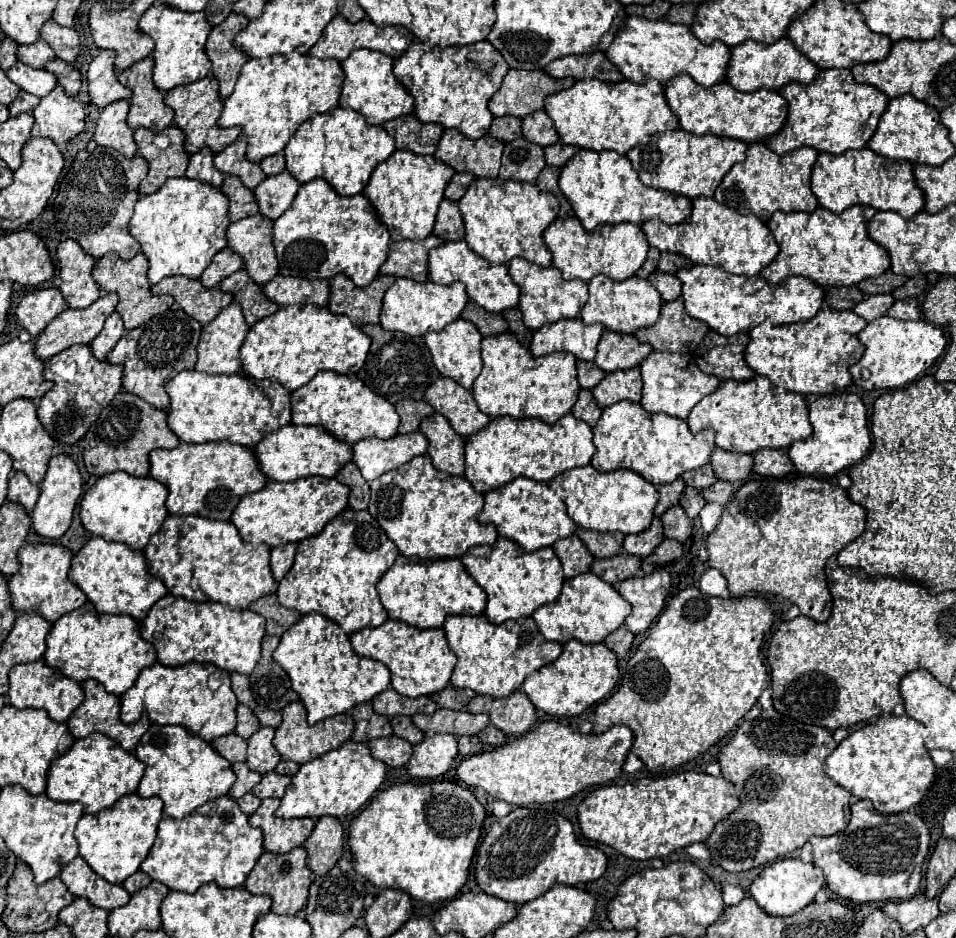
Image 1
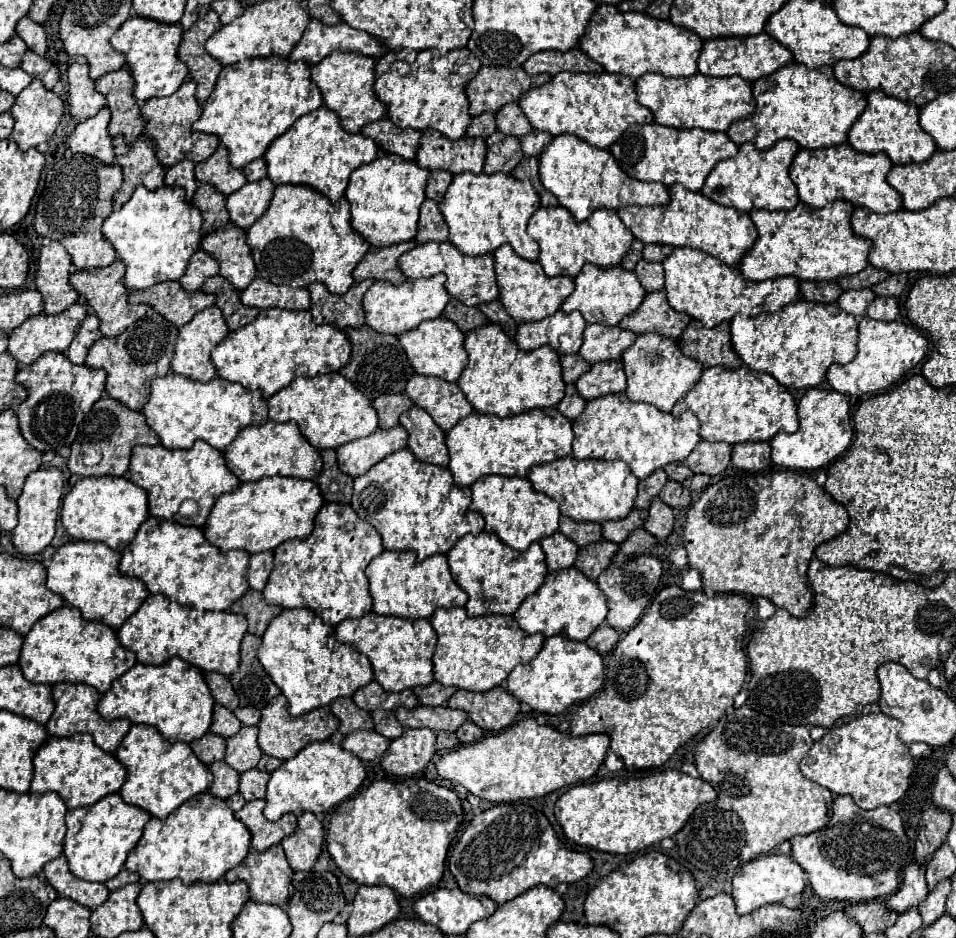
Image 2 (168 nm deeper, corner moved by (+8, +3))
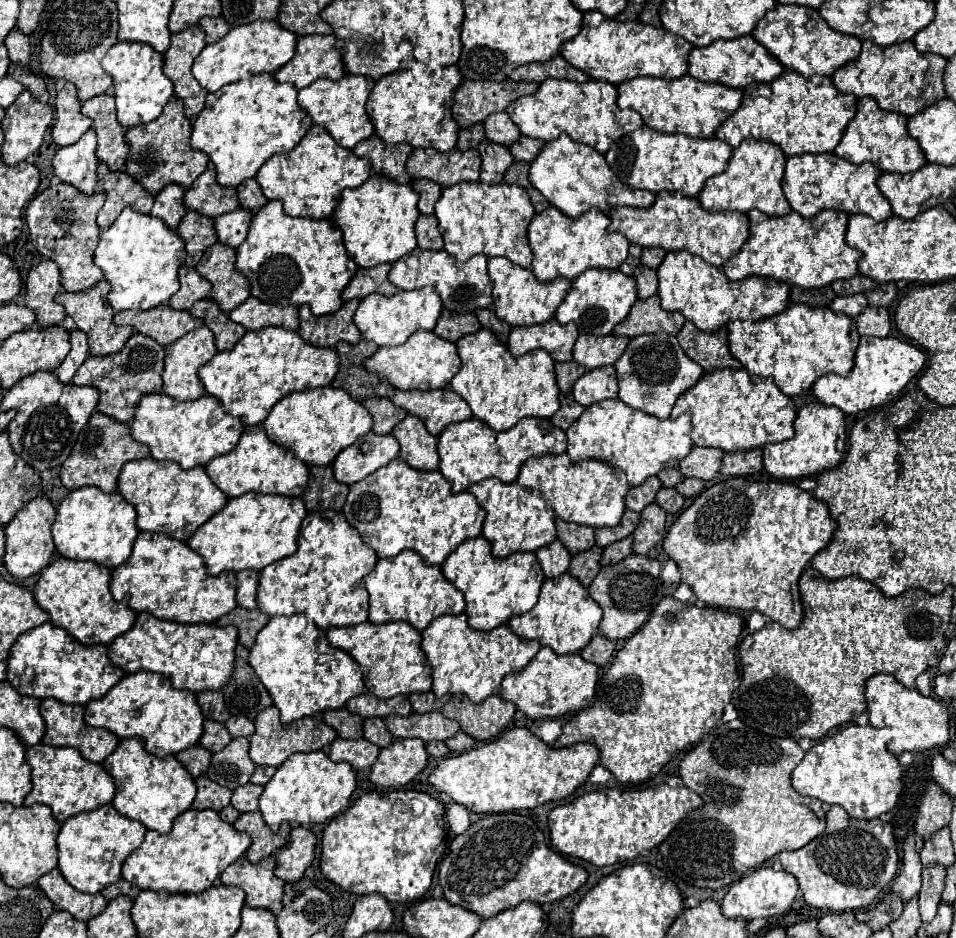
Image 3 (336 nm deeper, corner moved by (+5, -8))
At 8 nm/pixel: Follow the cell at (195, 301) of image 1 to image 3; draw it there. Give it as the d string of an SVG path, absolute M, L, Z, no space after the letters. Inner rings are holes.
M169 305L153 307L151 311L117 311L115 313L117 325L131 325L137 331L151 335L163 345L169 345L189 333L191 329L203 325L201 319L193 317L189 311L179 311Z

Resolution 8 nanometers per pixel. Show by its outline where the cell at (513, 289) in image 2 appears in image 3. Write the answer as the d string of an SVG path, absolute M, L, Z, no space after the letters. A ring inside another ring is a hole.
M491 257L489 259L489 277L493 281L493 303L495 313L499 319L509 323L511 327L527 327L537 325L543 321L553 319L557 307L563 303L571 289L571 281L555 279L549 283L541 283L531 269L523 269L505 257Z

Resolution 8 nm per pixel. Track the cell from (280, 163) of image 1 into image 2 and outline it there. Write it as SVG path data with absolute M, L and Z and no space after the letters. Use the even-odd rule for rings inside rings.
M258 158L258 160L250 162L250 164L246 164L242 168L242 172L244 172L248 182L256 182L256 180L266 178L266 162L264 162L264 158Z

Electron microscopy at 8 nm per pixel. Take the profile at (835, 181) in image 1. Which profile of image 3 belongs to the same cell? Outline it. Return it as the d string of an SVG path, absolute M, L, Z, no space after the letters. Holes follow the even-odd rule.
M807 153L787 159L781 185L793 211L797 211L807 219L821 213L821 209L837 209L849 215L863 213L873 217L875 221L885 221L893 215L893 211L889 201L883 197L883 193L877 187L879 177L881 177L881 169L875 167L873 163L855 165L855 163L847 163L845 159L833 153L821 153L821 155Z

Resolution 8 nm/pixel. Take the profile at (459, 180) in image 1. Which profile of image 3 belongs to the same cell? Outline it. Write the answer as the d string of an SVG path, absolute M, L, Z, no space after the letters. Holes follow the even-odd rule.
M417 179L413 181L413 187L419 191L419 211L425 215L431 215L435 209L435 203L439 201L441 195L441 185L431 181L431 179Z

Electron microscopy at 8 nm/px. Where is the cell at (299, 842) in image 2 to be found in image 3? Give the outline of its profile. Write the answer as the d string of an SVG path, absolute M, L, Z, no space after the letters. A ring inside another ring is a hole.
M305 827L291 829L291 839L287 847L275 851L277 859L275 873L279 873L281 879L287 883L299 881L315 859L315 845L317 845L317 835L311 829Z

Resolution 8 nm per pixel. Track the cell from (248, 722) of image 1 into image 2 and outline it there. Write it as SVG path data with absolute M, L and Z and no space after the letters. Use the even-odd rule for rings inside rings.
M216 704L214 706L214 720L212 720L212 726L210 726L210 732L218 734L218 736L224 736L224 738L230 738L232 734L236 734L240 730L240 722L238 718L224 706Z

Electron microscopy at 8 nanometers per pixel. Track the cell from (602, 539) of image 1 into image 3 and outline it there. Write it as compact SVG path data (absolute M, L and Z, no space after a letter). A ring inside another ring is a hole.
M561 519L555 521L555 527L557 527L557 539L571 551L571 555L587 551L595 545L595 529L591 527L567 523Z

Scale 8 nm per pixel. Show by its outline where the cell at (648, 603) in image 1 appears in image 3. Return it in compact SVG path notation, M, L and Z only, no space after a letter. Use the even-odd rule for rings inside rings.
M635 553L623 559L623 563L601 569L601 573L591 583L589 593L603 609L603 619L599 629L603 631L605 637L609 637L611 641L627 639L649 619L655 605L659 571L661 571L661 565L657 559L649 559Z

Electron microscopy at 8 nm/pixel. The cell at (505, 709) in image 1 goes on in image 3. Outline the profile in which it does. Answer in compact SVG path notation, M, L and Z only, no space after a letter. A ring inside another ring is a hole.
M453 695L441 711L447 719L455 719L469 737L489 741L507 729L517 707L499 695L491 695L479 705L471 703L465 695Z

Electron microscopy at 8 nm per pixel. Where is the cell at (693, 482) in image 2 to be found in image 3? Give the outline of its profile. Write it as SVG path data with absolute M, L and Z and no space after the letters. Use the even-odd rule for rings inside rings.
M685 479L683 483L679 483L679 487L675 487L683 497L697 497L703 491L705 483L699 479Z

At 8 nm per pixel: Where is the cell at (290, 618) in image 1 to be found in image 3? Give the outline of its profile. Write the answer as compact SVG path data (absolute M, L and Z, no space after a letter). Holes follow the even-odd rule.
M237 607L235 611L227 613L225 617L221 617L217 623L219 625L235 625L239 629L239 643L247 649L251 649L255 645L255 637L257 633L267 625L269 617L259 611L259 609L243 609L243 607Z

